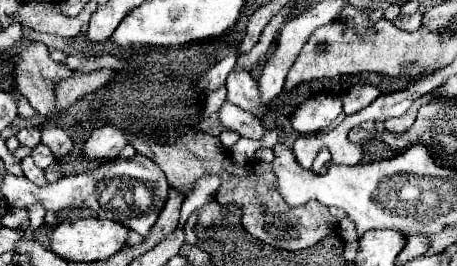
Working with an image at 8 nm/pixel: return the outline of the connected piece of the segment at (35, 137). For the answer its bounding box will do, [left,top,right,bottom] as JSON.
[16,128,40,150]

